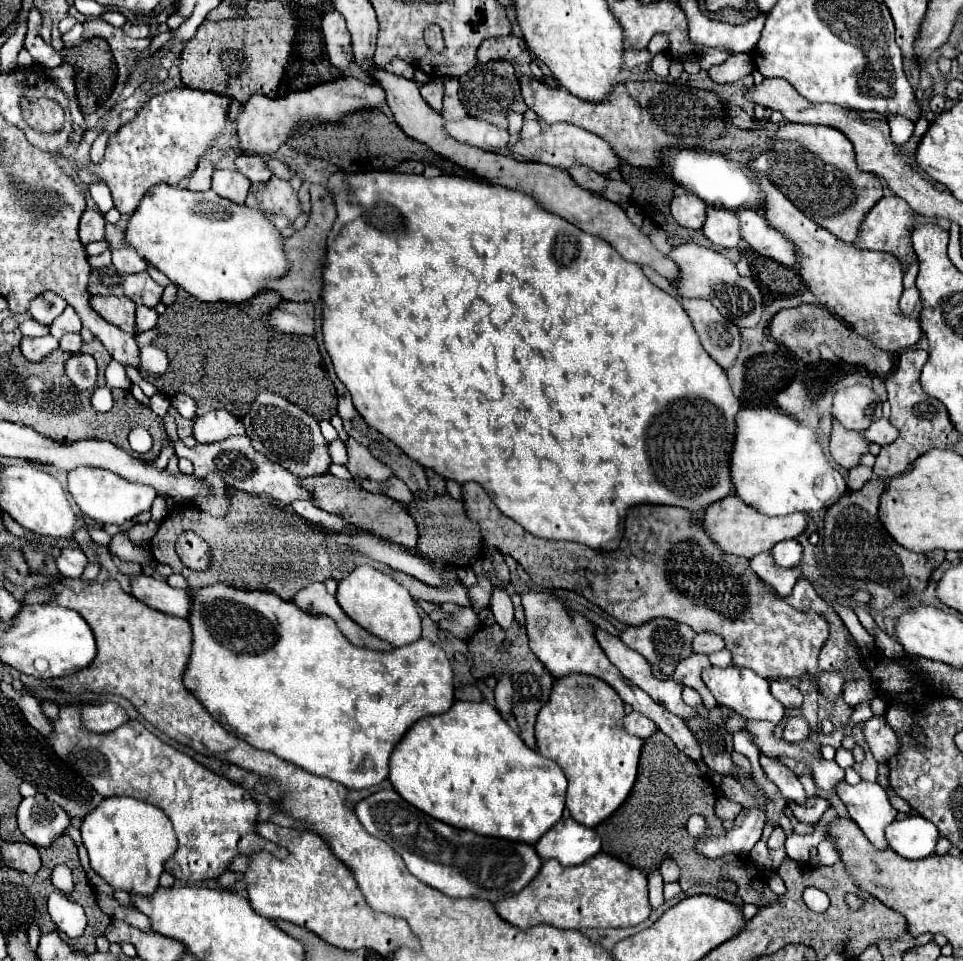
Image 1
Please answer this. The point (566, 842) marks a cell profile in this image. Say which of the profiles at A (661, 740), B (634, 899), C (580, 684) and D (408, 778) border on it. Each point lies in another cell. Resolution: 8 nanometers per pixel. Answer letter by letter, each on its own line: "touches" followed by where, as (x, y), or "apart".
A: touches (600, 838)
B: touches (571, 865)
C: touches (581, 824)
D: touches (546, 831)

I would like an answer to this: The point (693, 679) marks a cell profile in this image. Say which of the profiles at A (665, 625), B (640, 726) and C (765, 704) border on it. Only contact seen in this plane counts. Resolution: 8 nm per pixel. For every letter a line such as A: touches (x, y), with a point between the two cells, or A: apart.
A: touches (680, 661)
B: apart
C: touches (706, 686)

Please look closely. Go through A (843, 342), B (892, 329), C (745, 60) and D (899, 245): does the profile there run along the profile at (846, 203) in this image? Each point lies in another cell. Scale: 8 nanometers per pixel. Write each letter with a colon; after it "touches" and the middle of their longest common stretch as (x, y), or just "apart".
A: apart
B: touches (803, 212)
C: apart
D: touches (864, 219)

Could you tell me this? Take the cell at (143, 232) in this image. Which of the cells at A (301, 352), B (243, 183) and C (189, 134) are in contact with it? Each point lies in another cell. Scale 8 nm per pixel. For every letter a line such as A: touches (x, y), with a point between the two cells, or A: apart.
A: touches (218, 301)
B: touches (226, 197)
C: touches (149, 190)

